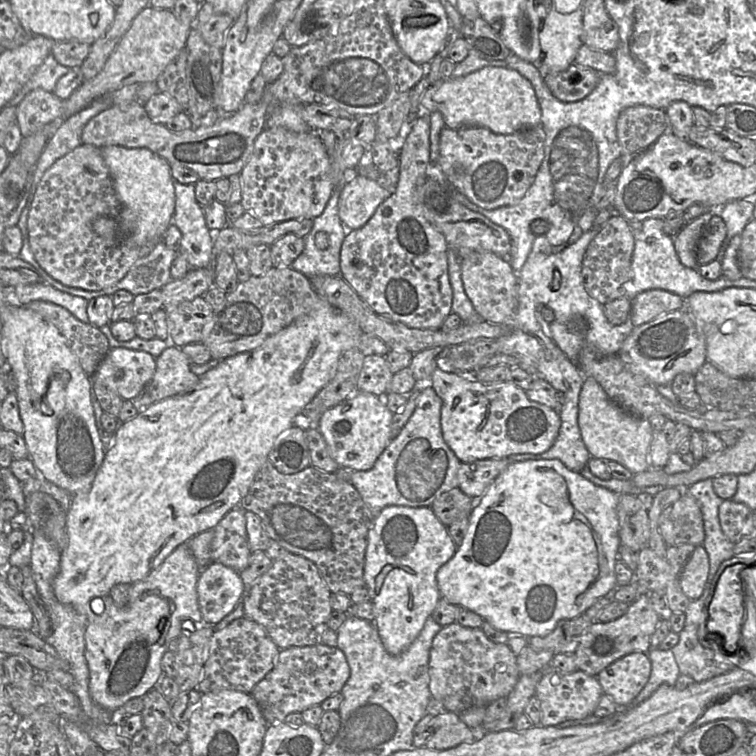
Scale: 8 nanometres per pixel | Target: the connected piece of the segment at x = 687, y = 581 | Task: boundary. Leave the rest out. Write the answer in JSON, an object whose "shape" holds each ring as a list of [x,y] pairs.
{"shape":[[[702,545],[696,546],[680,575],[680,586],[690,600],[696,600],[702,595],[709,570],[708,553]]]}

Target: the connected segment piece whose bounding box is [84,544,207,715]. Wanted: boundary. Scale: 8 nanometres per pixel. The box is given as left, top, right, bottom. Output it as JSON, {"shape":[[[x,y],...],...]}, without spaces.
{"shape":[[[181,544],[165,558],[161,565],[145,578],[131,585],[126,607],[117,607],[110,595],[96,597],[87,605],[85,658],[89,668],[89,693],[96,704],[110,712],[123,715],[123,706],[129,700],[144,697],[147,692],[157,687],[165,676],[161,659],[168,651],[170,641],[183,634],[182,623],[191,620],[195,631],[207,625],[202,619],[198,604],[196,586],[200,571],[187,544]]]}

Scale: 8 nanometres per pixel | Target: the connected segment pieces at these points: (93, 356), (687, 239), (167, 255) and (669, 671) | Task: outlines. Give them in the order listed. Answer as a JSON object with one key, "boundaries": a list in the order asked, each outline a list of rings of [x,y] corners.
{"boundaries":[[[[37,300],[24,306],[41,315],[58,329],[78,358],[84,372],[93,377],[111,349],[100,328],[81,322],[67,309],[51,302]]],[[[715,211],[703,214],[685,224],[674,237],[674,248],[677,256],[680,262],[688,268],[696,269],[699,266],[697,261],[698,241],[705,225],[711,218],[712,212]]],[[[159,240],[148,255],[136,261],[125,277],[117,282],[117,284],[110,286],[110,288],[116,286],[117,291],[127,290],[134,296],[162,288],[172,280],[170,267],[177,253],[168,248],[163,240]]],[[[651,648],[647,654],[651,661],[651,674],[648,682],[630,706],[636,706],[648,699],[662,684],[675,686],[681,674],[671,649]]]]}

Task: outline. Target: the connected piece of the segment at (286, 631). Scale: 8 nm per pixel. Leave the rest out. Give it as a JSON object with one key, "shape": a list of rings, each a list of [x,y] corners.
{"shape":[[[286,553],[245,590],[243,617],[261,625],[278,648],[322,643],[331,612],[331,592],[316,565],[303,556]]]}

